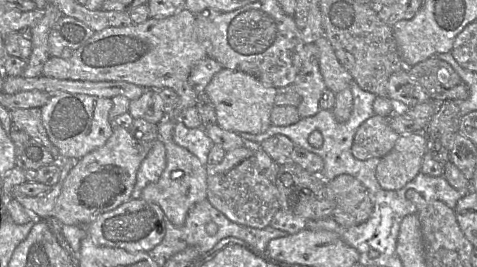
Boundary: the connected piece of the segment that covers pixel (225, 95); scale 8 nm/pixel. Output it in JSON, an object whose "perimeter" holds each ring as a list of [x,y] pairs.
{"perimeter":[[[223,68],[214,75],[205,89],[205,93],[214,104],[217,122],[224,130],[236,133],[260,134],[272,125],[270,115],[275,106],[274,100],[278,88],[265,85],[256,77]]]}

